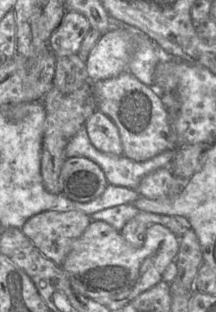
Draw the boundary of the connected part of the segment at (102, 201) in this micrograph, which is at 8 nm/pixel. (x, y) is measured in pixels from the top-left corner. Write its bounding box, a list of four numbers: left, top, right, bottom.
[66,184,140,216]

